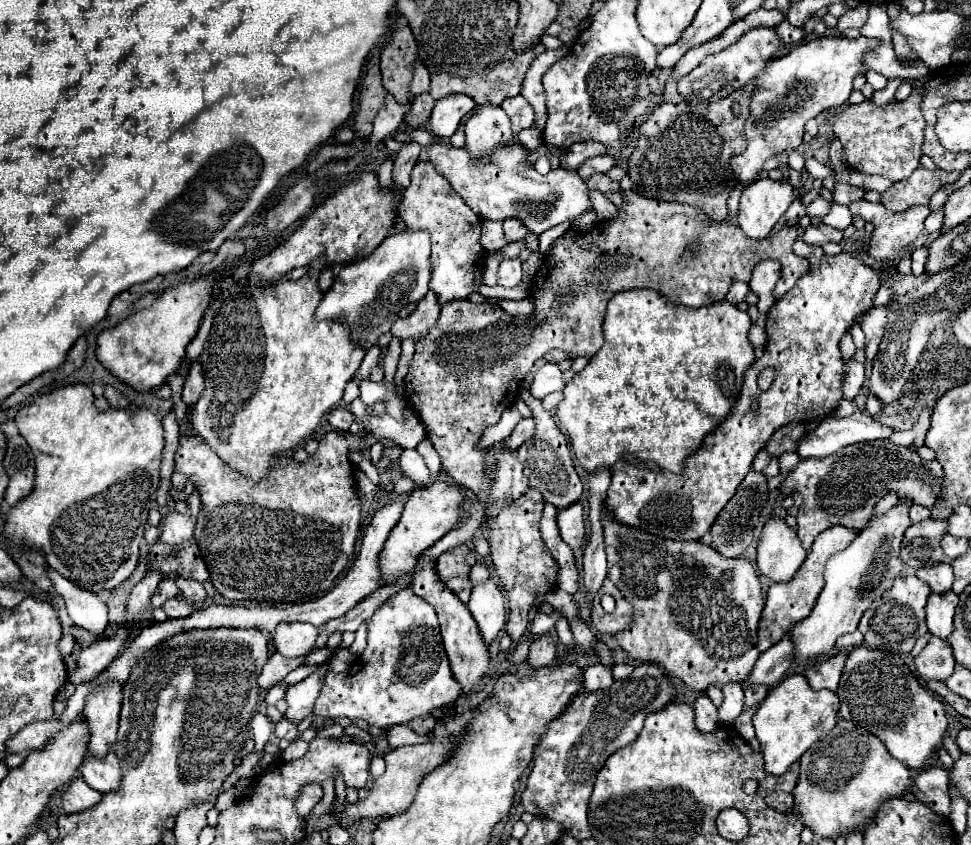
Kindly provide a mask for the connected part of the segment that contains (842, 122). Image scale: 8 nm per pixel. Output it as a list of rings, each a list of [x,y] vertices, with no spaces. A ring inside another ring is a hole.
[[[914,86],[912,94],[904,102],[890,102],[886,106],[874,106],[864,100],[856,106],[846,106],[838,112],[832,130],[844,144],[848,168],[878,174],[900,182],[908,178],[920,164],[920,146],[924,140],[924,116],[920,112],[924,100],[924,86]]]

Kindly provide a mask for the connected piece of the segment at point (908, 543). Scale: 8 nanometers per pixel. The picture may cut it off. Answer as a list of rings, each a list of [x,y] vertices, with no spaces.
[[[922,520],[912,524],[904,532],[902,540],[902,560],[912,568],[928,568],[932,564],[944,562],[944,552],[940,540],[948,532],[948,522],[942,520]]]

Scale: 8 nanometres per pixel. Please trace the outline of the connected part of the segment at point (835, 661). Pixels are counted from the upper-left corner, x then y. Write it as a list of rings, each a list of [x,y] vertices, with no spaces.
[[[836,654],[830,660],[818,662],[814,666],[806,666],[804,674],[810,682],[810,688],[812,690],[832,690],[832,692],[836,692],[844,664],[846,664],[846,654]]]

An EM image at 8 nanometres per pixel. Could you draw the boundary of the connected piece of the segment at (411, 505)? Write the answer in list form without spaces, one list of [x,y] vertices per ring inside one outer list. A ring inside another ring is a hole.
[[[434,482],[426,488],[414,490],[402,510],[398,524],[392,528],[390,538],[386,540],[386,548],[380,552],[380,570],[382,580],[392,580],[404,572],[410,572],[416,564],[416,558],[430,548],[436,540],[440,540],[446,532],[454,530],[460,522],[460,504],[464,502],[464,490],[456,484]]]

